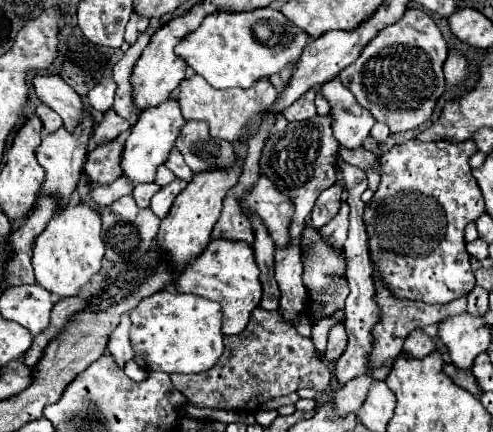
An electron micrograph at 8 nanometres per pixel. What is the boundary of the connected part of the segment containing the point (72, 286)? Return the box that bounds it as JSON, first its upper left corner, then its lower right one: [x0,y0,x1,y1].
[32,203,104,297]

